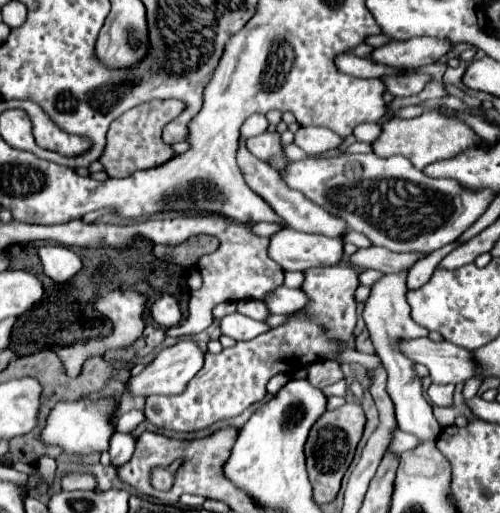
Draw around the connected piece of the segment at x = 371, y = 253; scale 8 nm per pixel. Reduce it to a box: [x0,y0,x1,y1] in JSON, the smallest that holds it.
[347,245,427,273]

